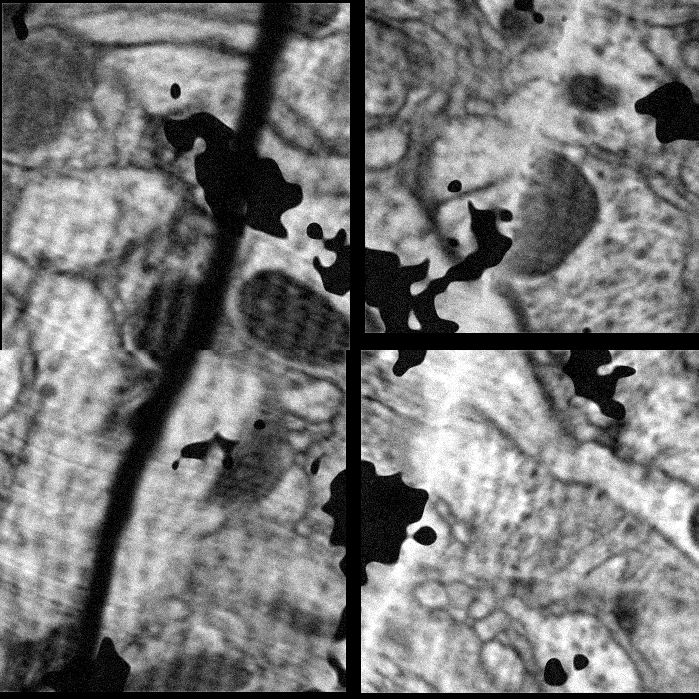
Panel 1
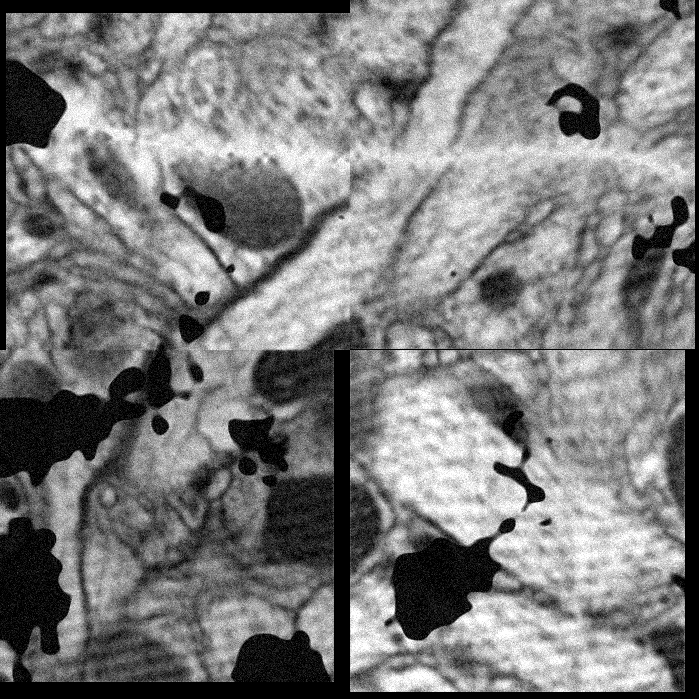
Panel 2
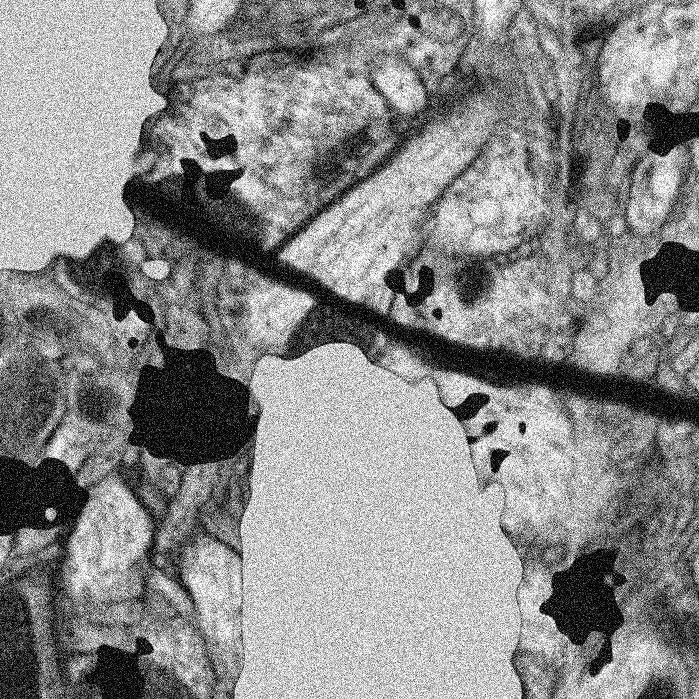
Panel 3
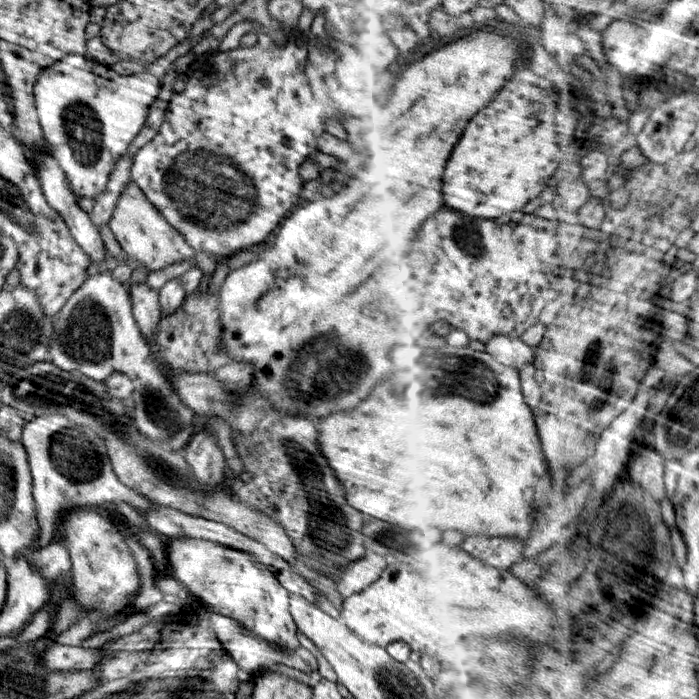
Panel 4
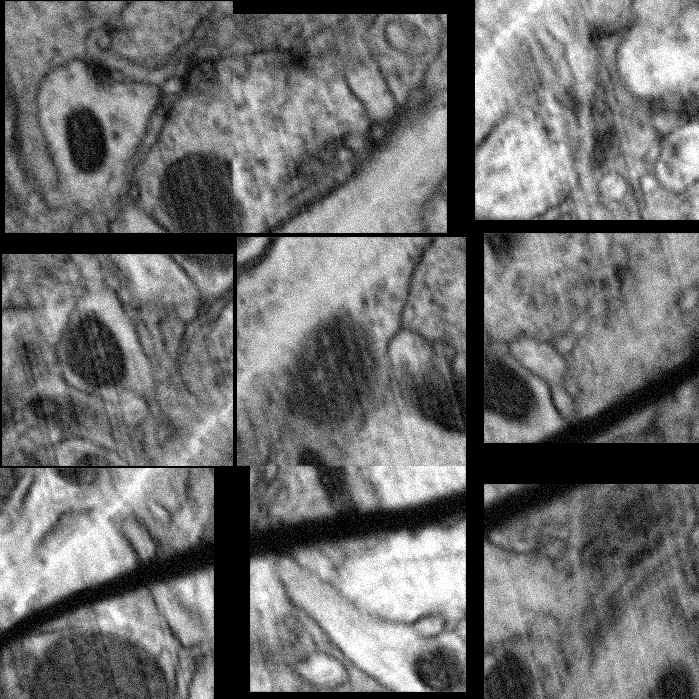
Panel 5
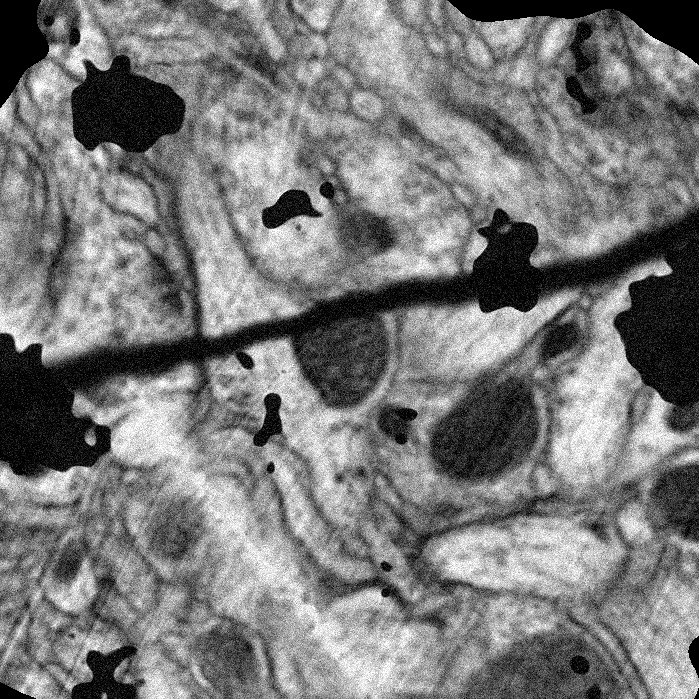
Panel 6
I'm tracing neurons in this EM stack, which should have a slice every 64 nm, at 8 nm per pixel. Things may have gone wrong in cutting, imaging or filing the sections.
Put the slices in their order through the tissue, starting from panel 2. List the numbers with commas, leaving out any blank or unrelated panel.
2, 1, 6, 3, 5, 4

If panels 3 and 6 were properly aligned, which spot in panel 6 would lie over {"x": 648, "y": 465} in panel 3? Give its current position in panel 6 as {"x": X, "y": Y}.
{"x": 623, "y": 203}

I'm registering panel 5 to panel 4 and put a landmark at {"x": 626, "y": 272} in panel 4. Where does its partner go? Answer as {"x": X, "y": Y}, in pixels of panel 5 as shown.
{"x": 660, "y": 293}

